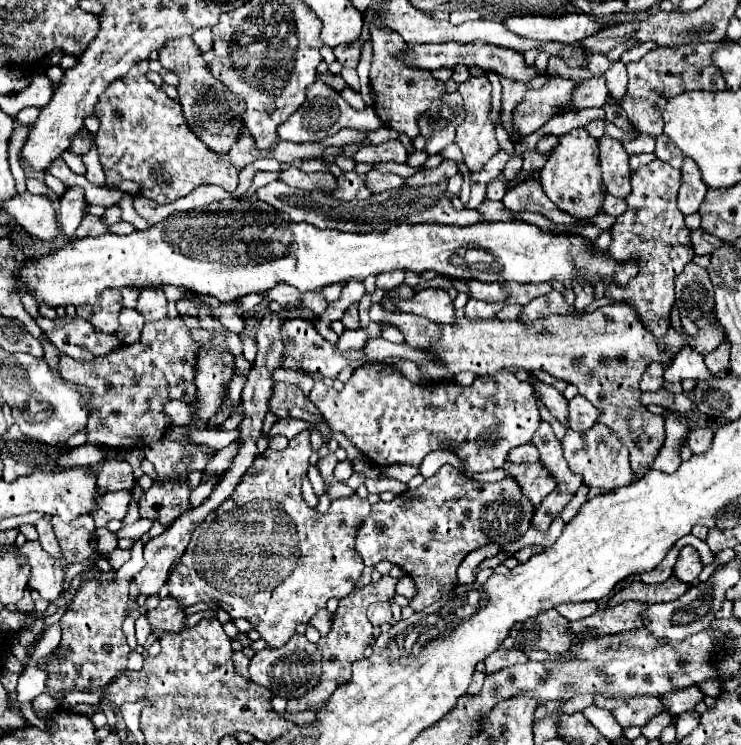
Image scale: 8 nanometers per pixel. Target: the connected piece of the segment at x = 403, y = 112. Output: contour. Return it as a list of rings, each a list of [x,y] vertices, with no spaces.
[[[386,28],[372,30],[372,44],[374,44],[374,60],[370,68],[370,86],[374,96],[374,112],[382,120],[386,128],[406,134],[414,140],[420,134],[418,120],[430,108],[434,100],[439,99],[446,92],[445,84],[432,78],[432,72],[420,68],[408,68],[402,60],[402,54],[408,50],[408,44],[396,36],[396,32]]]

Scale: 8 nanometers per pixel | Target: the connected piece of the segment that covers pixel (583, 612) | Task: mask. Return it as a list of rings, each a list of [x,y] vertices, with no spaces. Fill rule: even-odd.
[[[568,602],[568,604],[560,604],[560,608],[556,608],[564,618],[568,620],[582,620],[590,614],[594,614],[598,610],[598,602]]]

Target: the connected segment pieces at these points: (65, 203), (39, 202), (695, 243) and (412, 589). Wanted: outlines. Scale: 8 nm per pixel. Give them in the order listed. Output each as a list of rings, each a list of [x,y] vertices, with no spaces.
[[[72,186],[66,190],[66,194],[60,200],[60,224],[62,232],[68,236],[74,236],[74,230],[78,228],[80,220],[84,218],[84,190],[80,186]]]
[[[30,192],[14,194],[14,198],[4,204],[4,210],[14,216],[28,234],[44,242],[54,242],[60,234],[56,208],[48,196],[36,196]]]
[[[698,228],[698,230],[690,230],[690,244],[696,254],[710,254],[712,248],[720,246],[720,240]]]
[[[404,576],[404,578],[400,578],[398,580],[398,586],[396,586],[396,592],[398,594],[402,594],[402,596],[414,596],[416,594],[416,586],[412,584],[412,580],[408,578],[408,576]]]

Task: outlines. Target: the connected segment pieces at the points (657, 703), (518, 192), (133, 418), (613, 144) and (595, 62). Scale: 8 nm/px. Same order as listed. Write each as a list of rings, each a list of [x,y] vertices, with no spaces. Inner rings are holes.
[[[596,696],[594,704],[610,710],[622,728],[644,728],[650,718],[664,712],[662,700],[656,700],[654,696],[628,696],[628,700],[608,700],[608,696]]]
[[[532,176],[528,180],[524,180],[522,184],[516,184],[516,188],[506,192],[502,202],[508,210],[538,212],[538,214],[542,214],[542,216],[546,216],[546,218],[550,218],[552,222],[558,222],[558,224],[576,224],[578,222],[576,218],[566,216],[564,212],[558,212],[558,208],[546,198],[538,176]]]
[[[164,318],[158,322],[146,322],[136,344],[122,346],[94,362],[78,362],[60,354],[62,378],[92,392],[92,400],[82,402],[84,408],[90,410],[88,442],[108,448],[124,448],[152,446],[162,440],[172,426],[172,418],[166,416],[164,406],[170,400],[186,404],[196,400],[194,376],[198,350],[198,342],[194,342],[190,328],[186,328],[180,318]]]
[[[608,134],[598,140],[600,148],[600,166],[602,166],[602,182],[606,184],[608,194],[626,198],[630,192],[630,168],[628,154],[622,144]]]
[[[592,56],[592,60],[588,60],[588,70],[594,76],[600,76],[600,74],[604,74],[608,68],[610,68],[610,60],[608,60],[608,56]]]

